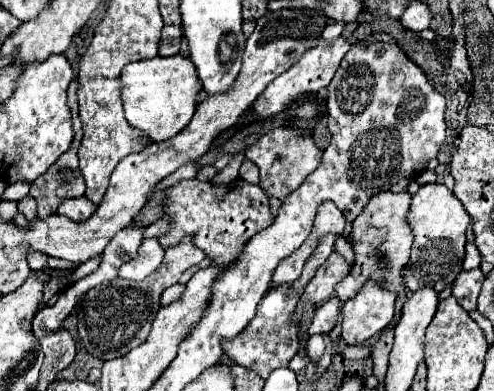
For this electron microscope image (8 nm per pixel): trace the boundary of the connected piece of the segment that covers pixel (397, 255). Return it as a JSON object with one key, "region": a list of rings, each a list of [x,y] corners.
{"region":[[[407,191],[379,193],[365,205],[361,215],[353,221],[351,245],[355,251],[355,263],[351,267],[351,273],[335,287],[335,297],[341,303],[353,299],[353,295],[357,295],[361,285],[365,285],[369,279],[375,279],[385,289],[393,291],[397,295],[397,307],[405,301],[407,289],[403,285],[401,269],[409,261],[409,251],[411,251],[411,243],[413,243],[411,229],[405,221],[407,211],[409,211],[409,203],[411,203],[411,195]]]}

